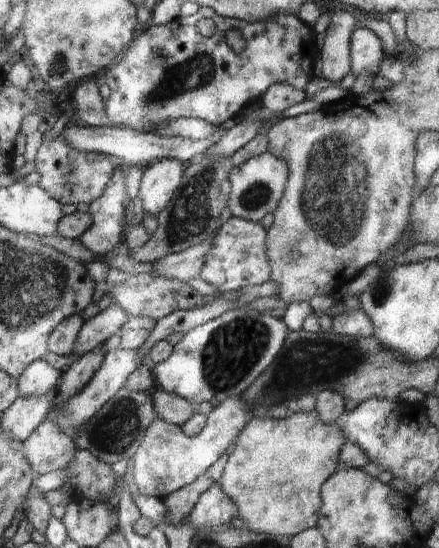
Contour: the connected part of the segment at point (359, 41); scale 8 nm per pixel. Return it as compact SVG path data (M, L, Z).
M354 28L350 36L351 73L358 77L368 69L377 75L378 64L383 60L381 39L368 28Z

